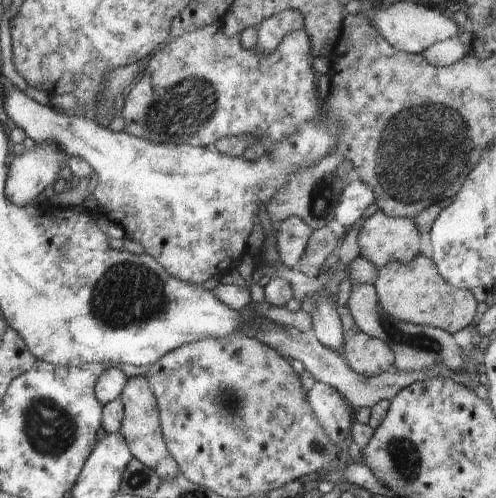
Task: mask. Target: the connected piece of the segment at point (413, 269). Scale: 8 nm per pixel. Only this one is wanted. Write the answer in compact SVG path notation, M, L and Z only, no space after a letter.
M418 256L410 265L392 261L381 266L375 285L384 310L405 323L436 327L454 334L468 326L476 312L476 298L472 292L453 287L439 273L430 257Z

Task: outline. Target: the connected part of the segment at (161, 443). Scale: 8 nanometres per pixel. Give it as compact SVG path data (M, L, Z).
M142 375L127 377L127 384L119 396L123 402L123 422L120 432L124 435L131 453L148 468L154 469L161 479L173 479L179 473L179 465L168 450L163 437L162 424L159 422L157 398L151 390L148 378Z

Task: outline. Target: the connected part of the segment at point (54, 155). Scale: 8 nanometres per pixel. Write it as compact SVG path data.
M49 142L36 144L33 150L14 156L7 178L7 198L17 207L32 204L46 186L54 184L66 160L65 152Z

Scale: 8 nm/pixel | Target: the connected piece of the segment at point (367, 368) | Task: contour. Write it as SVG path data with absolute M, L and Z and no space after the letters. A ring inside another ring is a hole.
M346 312L342 316L342 324L344 324L344 352L352 370L358 374L371 377L394 366L395 353L382 339L372 338L363 330L352 322L350 314ZM348 324L348 326L346 326Z

